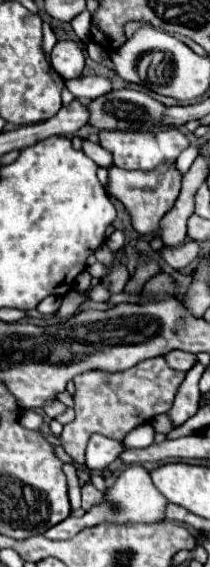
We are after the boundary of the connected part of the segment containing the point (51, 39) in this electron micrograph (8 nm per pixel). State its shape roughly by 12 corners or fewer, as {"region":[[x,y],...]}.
{"region":[[43,21],[42,52],[52,52],[56,34],[49,23]]}

